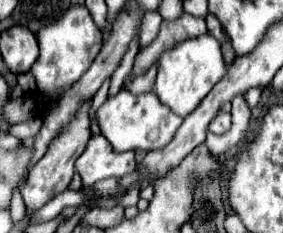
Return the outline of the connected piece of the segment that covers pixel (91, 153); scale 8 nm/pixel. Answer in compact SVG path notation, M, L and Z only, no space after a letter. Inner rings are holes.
M94 135L84 153L76 159L76 171L80 173L84 187L92 187L108 177L124 177L136 169L134 151L116 153L104 135Z

